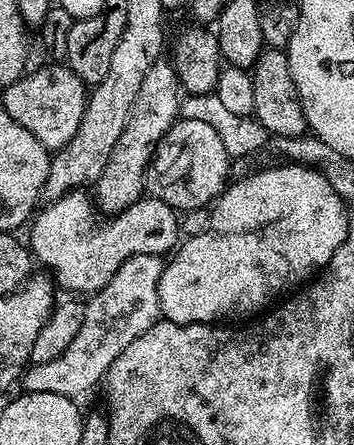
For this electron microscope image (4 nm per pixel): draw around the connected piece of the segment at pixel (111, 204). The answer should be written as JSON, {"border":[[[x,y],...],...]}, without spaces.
{"border":[[[160,60],[152,64],[152,68],[148,68],[148,73],[144,76],[144,81],[140,83],[140,92],[136,92],[128,124],[124,124],[124,132],[120,132],[120,140],[116,140],[116,148],[112,148],[108,164],[104,164],[104,172],[100,172],[97,182],[92,187],[93,193],[98,193],[96,206],[103,215],[119,214],[143,197],[146,169],[160,140],[174,127],[180,114],[179,103],[180,87],[173,61]]]}

